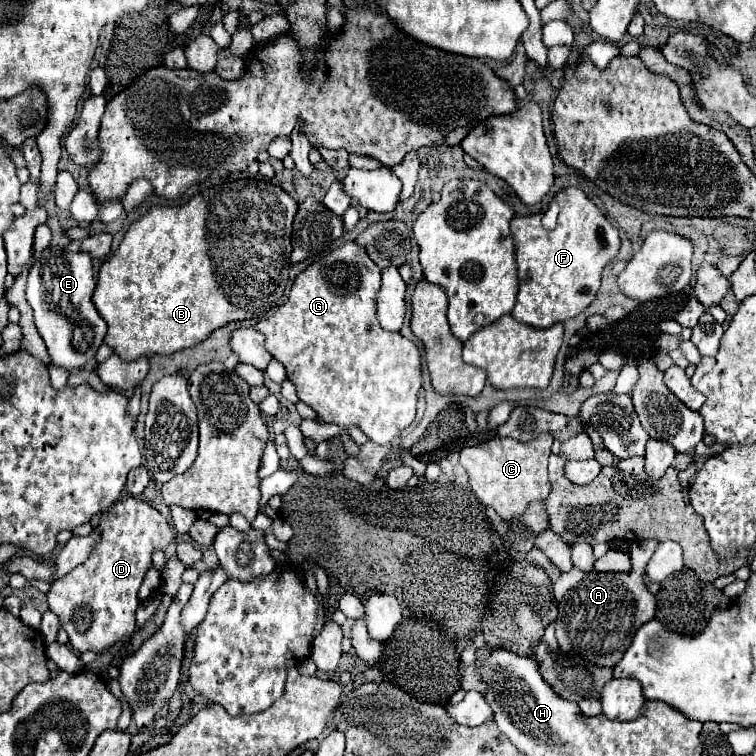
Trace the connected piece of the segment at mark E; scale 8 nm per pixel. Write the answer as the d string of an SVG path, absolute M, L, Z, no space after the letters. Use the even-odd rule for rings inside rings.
M47 247L29 271L25 297L33 309L37 331L47 345L51 365L63 367L69 373L83 369L85 363L95 357L107 331L105 321L91 301L93 291L93 263L91 257L83 253L69 253L61 247Z

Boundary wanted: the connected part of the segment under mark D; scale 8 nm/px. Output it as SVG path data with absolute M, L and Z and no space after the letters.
M131 495L119 499L101 515L99 529L99 549L95 549L85 563L57 579L47 593L49 609L59 617L71 647L81 653L101 653L135 631L135 611L139 607L137 591L151 565L151 555L155 549L165 549L173 541L173 531L165 517Z

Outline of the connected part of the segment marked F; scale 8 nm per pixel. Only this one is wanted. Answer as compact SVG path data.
M567 187L557 193L561 207L557 227L547 231L541 225L541 213L513 217L511 235L515 241L515 257L519 267L519 295L511 315L537 329L567 321L585 311L595 299L603 267L617 255L621 239L617 227L595 207L595 203L579 189Z

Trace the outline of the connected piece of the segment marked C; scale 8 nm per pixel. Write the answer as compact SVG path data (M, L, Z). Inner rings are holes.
M543 433L529 443L493 437L475 447L461 449L461 465L469 473L471 489L479 497L479 501L493 507L503 519L511 521L523 515L531 501L547 499L551 489L547 479L547 459L551 457L551 445L551 433Z

